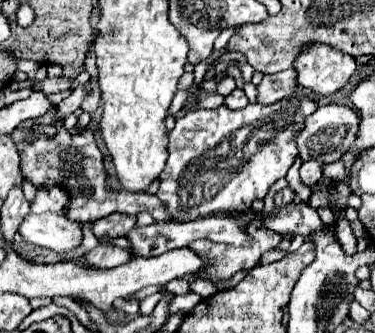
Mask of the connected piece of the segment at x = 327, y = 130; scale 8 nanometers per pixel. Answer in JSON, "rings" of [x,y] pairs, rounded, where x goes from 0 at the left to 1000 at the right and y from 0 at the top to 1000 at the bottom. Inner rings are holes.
{"rings":[[[859,315],[827,351],[816,351],[811,387],[789,405],[789,441],[800,453],[805,483],[859,477],[859,489],[907,483],[912,465],[939,441],[955,399],[955,345],[923,315]]]}

